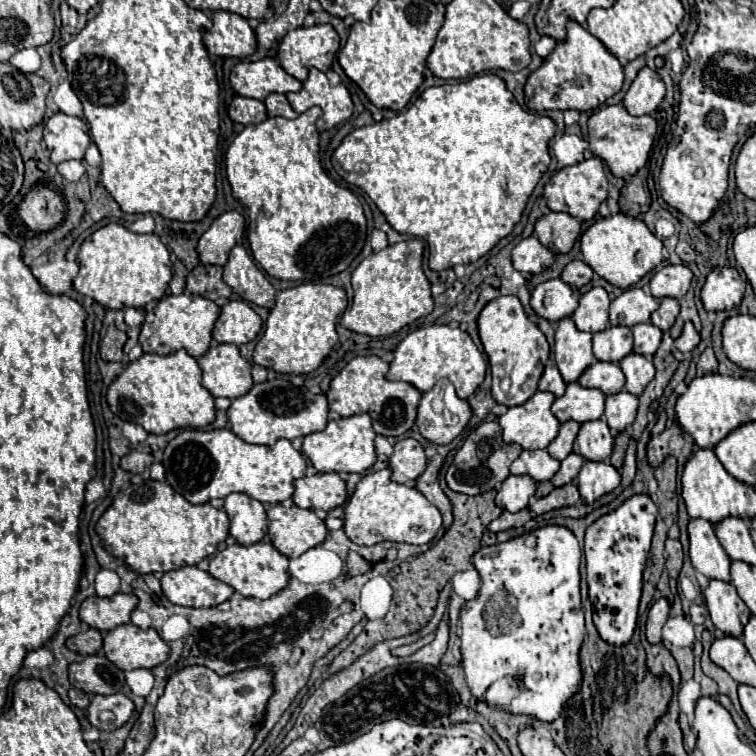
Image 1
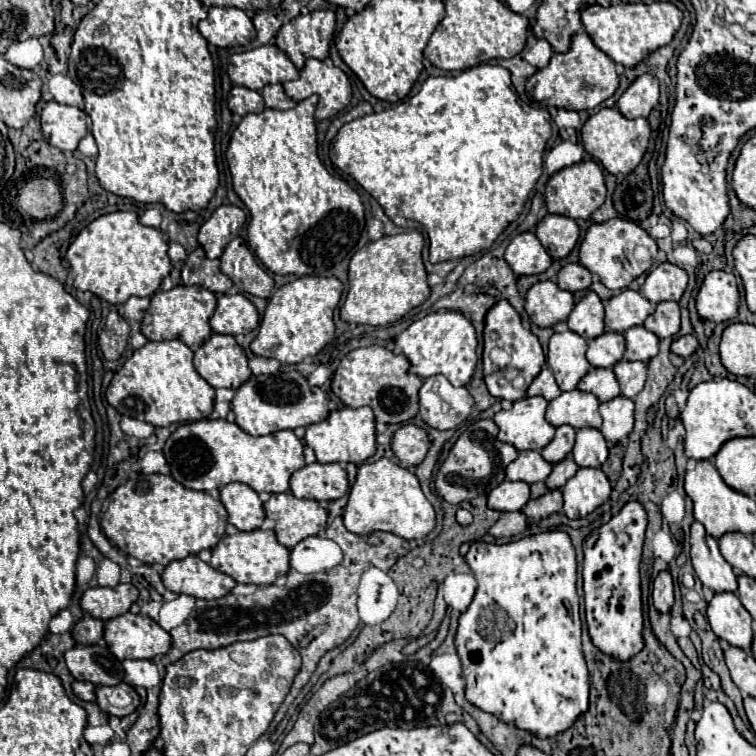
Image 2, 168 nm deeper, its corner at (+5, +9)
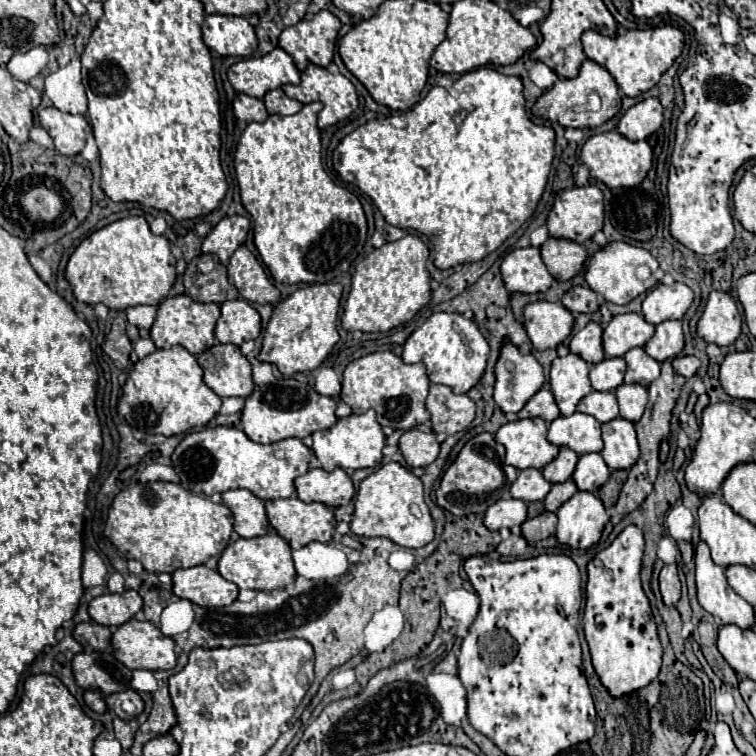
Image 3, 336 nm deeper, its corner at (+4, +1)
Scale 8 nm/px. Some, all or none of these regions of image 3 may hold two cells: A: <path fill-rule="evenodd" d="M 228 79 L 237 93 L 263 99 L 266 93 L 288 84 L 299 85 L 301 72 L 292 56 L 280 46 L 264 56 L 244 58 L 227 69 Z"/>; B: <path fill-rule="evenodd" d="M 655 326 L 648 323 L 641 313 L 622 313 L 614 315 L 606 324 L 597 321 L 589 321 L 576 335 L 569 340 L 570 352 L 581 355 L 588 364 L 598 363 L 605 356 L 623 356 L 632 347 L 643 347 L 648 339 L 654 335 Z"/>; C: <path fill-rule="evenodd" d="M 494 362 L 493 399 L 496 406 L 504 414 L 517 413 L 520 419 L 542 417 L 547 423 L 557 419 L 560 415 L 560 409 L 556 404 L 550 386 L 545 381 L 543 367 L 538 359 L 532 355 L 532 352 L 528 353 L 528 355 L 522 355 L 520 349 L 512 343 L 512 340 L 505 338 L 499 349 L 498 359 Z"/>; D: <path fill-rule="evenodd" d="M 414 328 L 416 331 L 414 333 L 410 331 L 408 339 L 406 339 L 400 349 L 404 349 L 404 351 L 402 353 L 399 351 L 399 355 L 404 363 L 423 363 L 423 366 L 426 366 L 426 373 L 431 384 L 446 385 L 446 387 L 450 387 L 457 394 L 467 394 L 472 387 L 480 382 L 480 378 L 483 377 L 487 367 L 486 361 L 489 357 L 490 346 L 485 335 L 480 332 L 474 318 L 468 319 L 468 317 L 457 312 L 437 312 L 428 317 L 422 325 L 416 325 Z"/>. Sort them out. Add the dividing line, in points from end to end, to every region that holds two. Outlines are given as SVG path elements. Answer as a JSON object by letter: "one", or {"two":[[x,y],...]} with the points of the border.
{"A":"one","B":{"two":[[604,324],[601,343],[605,355]]},"C":{"two":[[546,384],[542,385],[525,402],[518,413]]},"D":"one"}

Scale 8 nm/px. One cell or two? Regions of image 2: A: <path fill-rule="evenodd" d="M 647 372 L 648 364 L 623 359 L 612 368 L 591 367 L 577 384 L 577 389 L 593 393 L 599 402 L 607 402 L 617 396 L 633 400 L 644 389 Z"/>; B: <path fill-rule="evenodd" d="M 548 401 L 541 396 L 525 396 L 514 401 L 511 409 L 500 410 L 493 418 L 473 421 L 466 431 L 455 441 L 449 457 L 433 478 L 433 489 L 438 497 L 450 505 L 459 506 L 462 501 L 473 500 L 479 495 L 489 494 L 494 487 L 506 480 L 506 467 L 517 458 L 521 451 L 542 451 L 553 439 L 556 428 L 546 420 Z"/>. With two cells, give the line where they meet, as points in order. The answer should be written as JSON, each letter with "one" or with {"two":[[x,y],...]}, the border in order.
{"A":{"two":[[612,367],[612,372],[619,385],[621,395]]},"B":{"two":[[492,418],[498,429],[497,437],[510,444],[518,452]]}}

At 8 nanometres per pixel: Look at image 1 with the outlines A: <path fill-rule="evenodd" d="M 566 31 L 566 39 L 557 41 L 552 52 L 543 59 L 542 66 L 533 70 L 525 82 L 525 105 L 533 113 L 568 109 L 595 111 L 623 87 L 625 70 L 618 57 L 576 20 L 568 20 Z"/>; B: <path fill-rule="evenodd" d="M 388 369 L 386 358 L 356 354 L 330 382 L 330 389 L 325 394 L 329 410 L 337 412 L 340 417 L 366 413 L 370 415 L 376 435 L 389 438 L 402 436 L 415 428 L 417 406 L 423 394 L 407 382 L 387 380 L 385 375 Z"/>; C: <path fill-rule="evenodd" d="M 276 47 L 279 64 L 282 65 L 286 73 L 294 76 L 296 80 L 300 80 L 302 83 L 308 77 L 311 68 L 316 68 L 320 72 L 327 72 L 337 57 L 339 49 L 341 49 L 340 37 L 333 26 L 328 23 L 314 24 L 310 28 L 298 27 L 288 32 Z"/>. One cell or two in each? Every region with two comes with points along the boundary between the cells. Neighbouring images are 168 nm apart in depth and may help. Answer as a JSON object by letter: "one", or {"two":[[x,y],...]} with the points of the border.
{"A":"one","B":"one","C":"one"}

